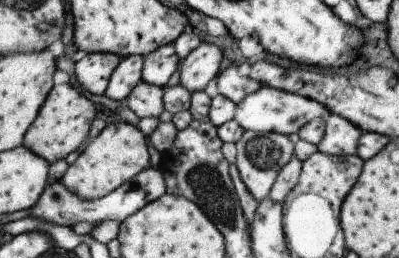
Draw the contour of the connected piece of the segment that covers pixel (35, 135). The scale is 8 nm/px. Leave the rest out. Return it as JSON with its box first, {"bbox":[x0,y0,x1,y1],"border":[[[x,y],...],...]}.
{"bbox":[22,82,95,164],"border":[[[69,82],[53,86],[46,95],[37,117],[25,130],[22,145],[49,164],[63,159],[71,151],[79,151],[95,117],[94,103]]]}

